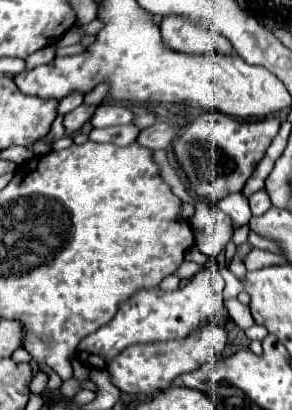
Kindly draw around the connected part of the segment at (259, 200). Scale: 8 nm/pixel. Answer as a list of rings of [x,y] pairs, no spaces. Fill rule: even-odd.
[[[261,189],[261,191],[255,191],[253,195],[249,195],[249,205],[251,205],[253,215],[263,215],[271,207],[271,201],[269,201],[267,191]]]

